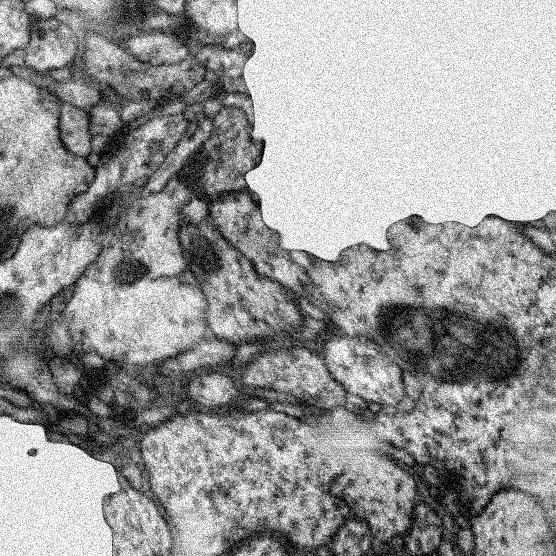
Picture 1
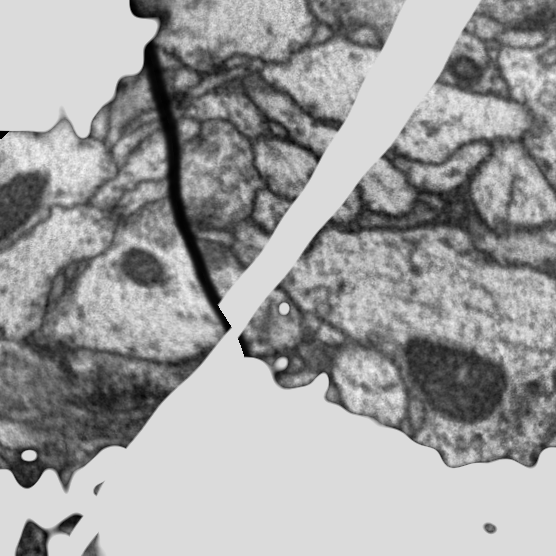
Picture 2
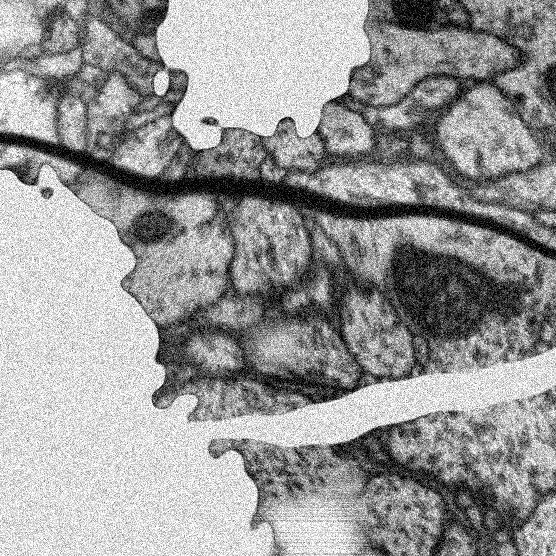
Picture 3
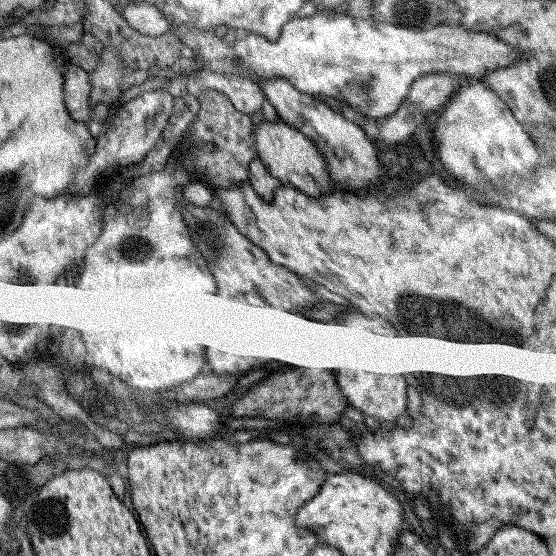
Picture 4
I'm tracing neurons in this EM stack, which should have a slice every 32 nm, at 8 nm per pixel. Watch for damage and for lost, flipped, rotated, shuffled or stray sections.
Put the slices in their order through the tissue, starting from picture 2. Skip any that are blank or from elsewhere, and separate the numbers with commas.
2, 3, 4, 1

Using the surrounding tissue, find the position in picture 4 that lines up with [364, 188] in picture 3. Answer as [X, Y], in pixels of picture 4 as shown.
[372, 218]

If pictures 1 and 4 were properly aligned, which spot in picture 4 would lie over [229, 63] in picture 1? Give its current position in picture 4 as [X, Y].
[204, 42]

